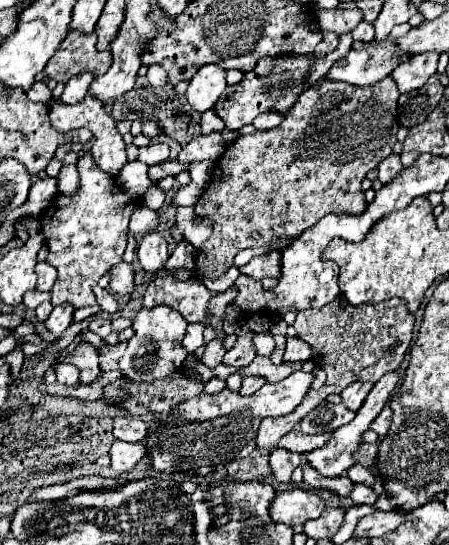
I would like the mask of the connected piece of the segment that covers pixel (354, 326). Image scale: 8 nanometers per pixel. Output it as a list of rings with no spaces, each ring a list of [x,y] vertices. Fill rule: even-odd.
[[[338,295],[334,301],[320,309],[300,311],[294,329],[298,331],[298,337],[312,347],[312,353],[318,353],[314,363],[326,369],[328,379],[320,391],[310,391],[304,399],[304,405],[296,407],[288,417],[266,417],[258,429],[256,449],[274,449],[278,441],[308,413],[308,409],[322,403],[330,393],[342,393],[354,381],[376,383],[386,373],[396,371],[404,361],[406,351],[410,349],[412,327],[414,317],[408,313],[404,301],[398,299],[388,299],[380,305],[354,307],[344,301],[344,295]]]

